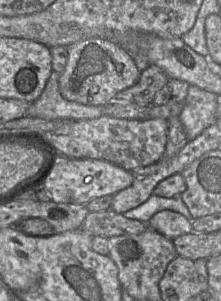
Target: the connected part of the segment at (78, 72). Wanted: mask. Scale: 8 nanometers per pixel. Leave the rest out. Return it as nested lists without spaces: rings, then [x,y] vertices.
[[[90,38],[68,45],[65,69],[59,74],[59,91],[66,100],[83,105],[104,106],[116,94],[133,86],[141,71],[132,57],[118,44],[105,38]]]

